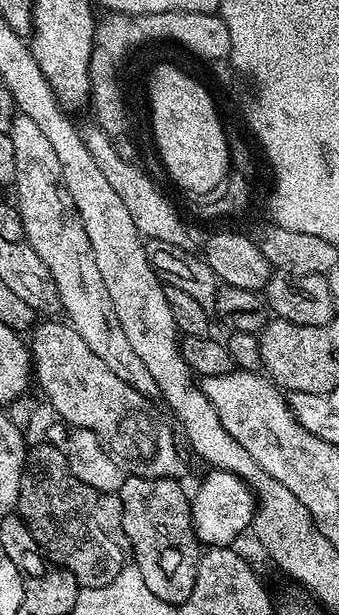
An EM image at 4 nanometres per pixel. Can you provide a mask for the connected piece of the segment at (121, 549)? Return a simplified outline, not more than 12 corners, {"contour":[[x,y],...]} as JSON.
{"contour":[[29,446],[16,511],[81,588],[129,558],[119,494]]}

